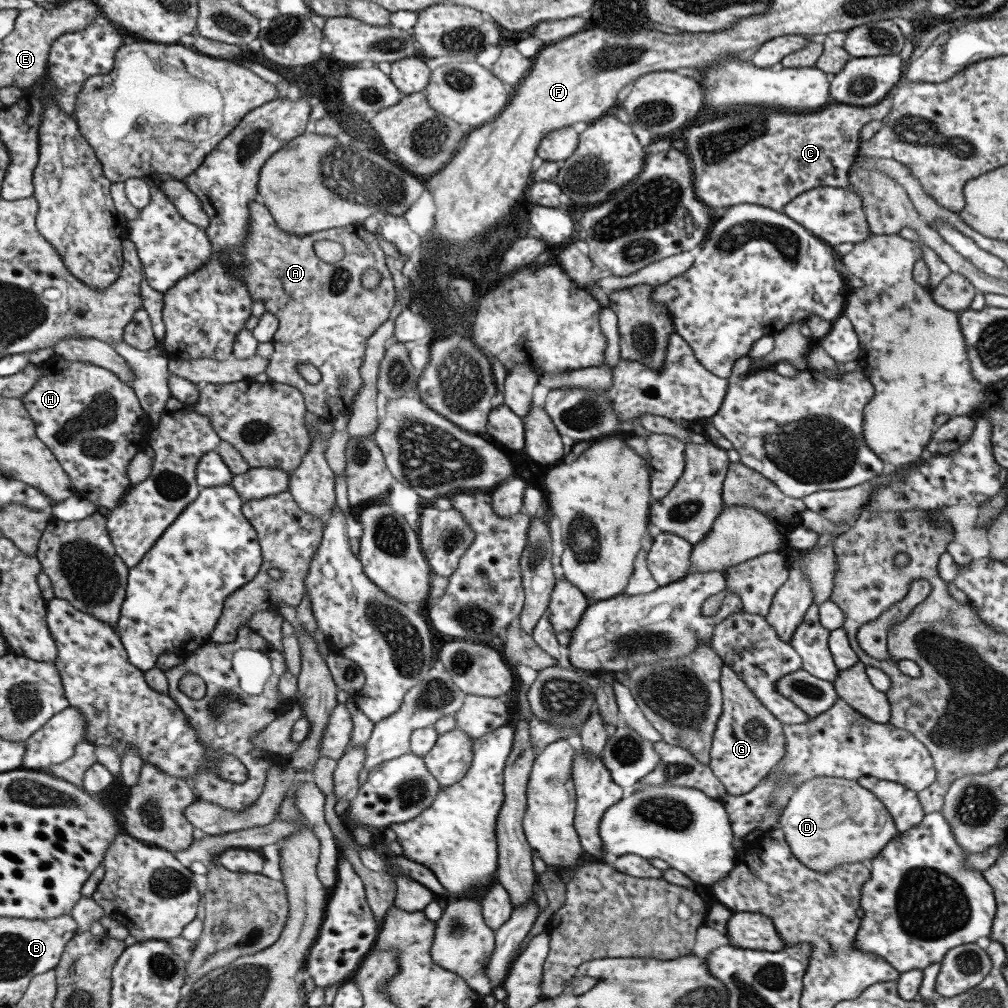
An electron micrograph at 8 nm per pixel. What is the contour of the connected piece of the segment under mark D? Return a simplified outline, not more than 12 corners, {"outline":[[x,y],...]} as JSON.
{"outline":[[800,784],[777,826],[813,872],[867,863],[899,833],[865,784]]}

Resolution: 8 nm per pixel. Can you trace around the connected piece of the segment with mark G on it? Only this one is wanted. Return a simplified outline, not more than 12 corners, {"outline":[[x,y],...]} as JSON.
{"outline":[[729,665],[707,765],[727,795],[785,752],[783,724]]}

